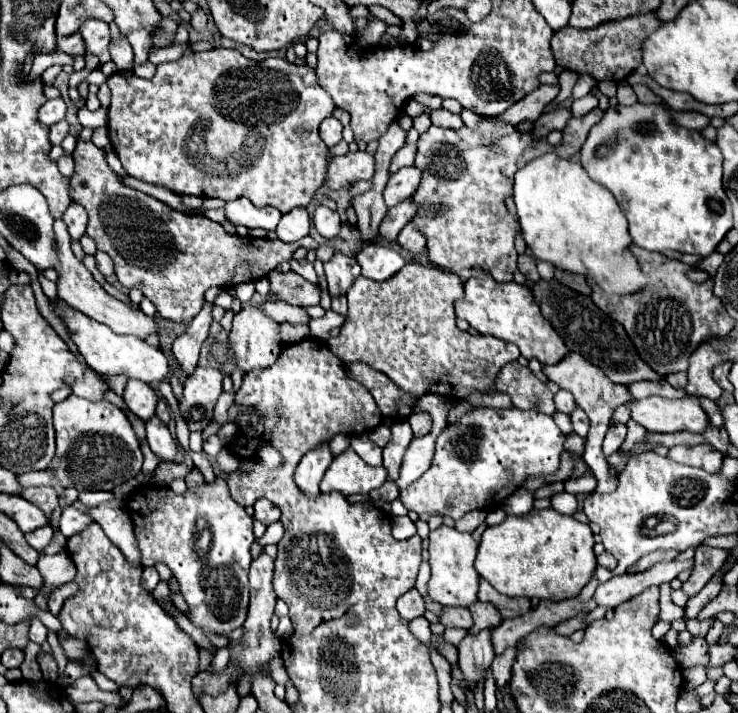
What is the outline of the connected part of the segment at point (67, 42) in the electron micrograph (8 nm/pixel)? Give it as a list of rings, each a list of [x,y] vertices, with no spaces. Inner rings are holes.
[[[74,33],[70,37],[60,37],[58,49],[64,51],[64,53],[68,53],[68,55],[84,55],[86,53],[84,39],[80,37],[80,33]]]

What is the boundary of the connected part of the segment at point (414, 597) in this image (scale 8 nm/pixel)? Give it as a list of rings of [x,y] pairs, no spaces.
[[[416,587],[408,589],[402,597],[398,597],[396,607],[398,607],[398,613],[402,615],[402,619],[406,619],[406,621],[410,621],[414,617],[420,617],[426,611],[422,595],[416,591]]]

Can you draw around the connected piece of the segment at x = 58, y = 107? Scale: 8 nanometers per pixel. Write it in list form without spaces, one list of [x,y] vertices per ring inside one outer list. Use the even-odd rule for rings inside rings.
[[[62,97],[58,99],[52,99],[52,101],[46,101],[40,109],[38,109],[38,121],[44,123],[44,125],[54,125],[58,121],[62,121],[66,115],[66,103]]]

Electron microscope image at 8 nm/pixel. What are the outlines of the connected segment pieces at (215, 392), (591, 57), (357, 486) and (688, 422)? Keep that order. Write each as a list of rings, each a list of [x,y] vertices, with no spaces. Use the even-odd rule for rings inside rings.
[[[198,367],[186,379],[182,397],[178,399],[178,407],[180,407],[180,413],[182,413],[190,431],[204,431],[208,427],[208,423],[212,421],[212,409],[214,409],[220,393],[222,393],[222,373],[214,367]]]
[[[654,13],[646,15],[636,15],[620,21],[610,21],[602,23],[594,29],[572,29],[570,25],[556,31],[550,45],[552,45],[552,55],[556,59],[556,65],[576,71],[576,73],[588,73],[596,81],[602,81],[606,77],[628,77],[640,63],[642,63],[642,43],[646,37],[656,31],[660,25],[658,17]]]
[[[346,449],[334,457],[332,465],[320,481],[320,491],[340,491],[342,495],[368,493],[386,481],[384,467],[372,467],[362,461],[354,449]]]
[[[652,395],[638,401],[634,399],[628,405],[632,409],[632,419],[652,433],[702,433],[708,427],[708,415],[696,397],[664,399]]]

